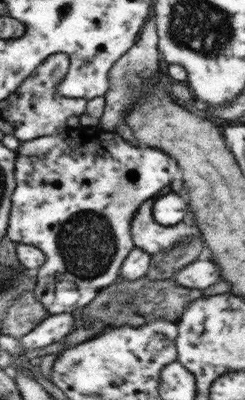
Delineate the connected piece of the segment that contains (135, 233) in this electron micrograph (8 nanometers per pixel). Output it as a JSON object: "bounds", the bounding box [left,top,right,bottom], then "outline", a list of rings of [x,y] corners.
{"bounds":[130,197,202,256],"outline":[[[156,197],[143,202],[131,221],[130,231],[137,248],[154,256],[173,248],[188,236],[202,236],[190,207],[181,222],[173,226],[163,226],[153,218],[152,211],[155,201]]]}

